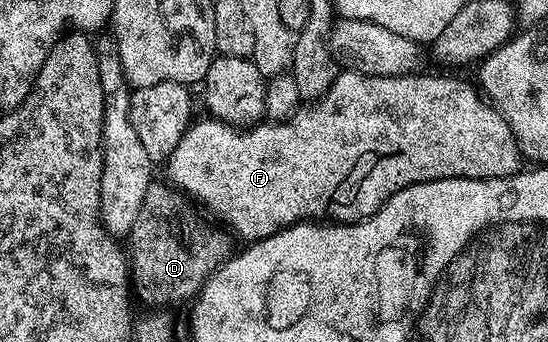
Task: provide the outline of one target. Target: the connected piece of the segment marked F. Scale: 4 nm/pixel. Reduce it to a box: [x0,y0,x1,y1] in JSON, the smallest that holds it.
[166,68,521,244]

